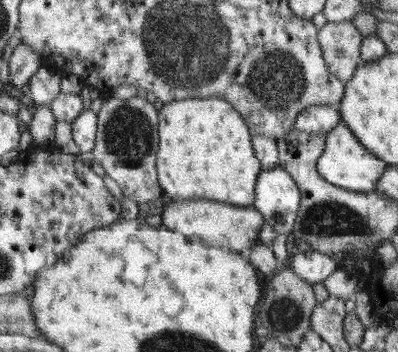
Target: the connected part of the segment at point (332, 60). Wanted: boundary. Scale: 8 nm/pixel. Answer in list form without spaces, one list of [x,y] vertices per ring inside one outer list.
[[[351,20],[329,22],[318,31],[320,44],[324,50],[327,67],[337,75],[344,84],[353,79],[362,59],[361,48],[363,36]]]

